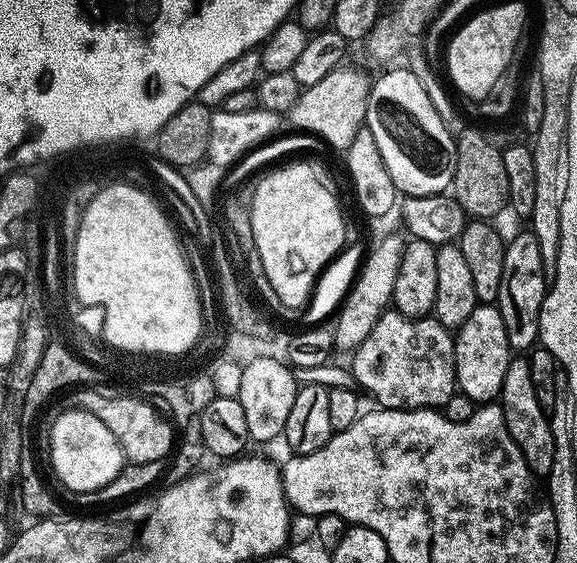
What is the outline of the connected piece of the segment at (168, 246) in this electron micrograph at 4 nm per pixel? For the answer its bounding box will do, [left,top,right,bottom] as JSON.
[73,182,203,358]

